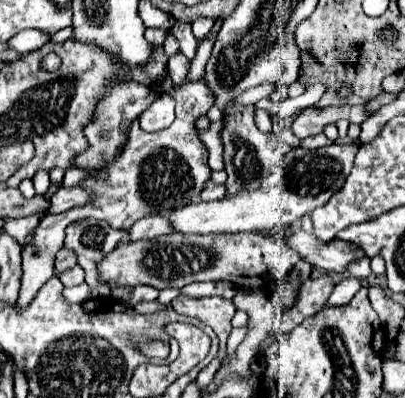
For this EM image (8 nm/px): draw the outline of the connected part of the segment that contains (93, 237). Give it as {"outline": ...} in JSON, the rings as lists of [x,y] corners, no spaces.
{"outline":[[[82,219],[66,227],[64,249],[76,253],[78,265],[86,273],[86,283],[90,285],[90,289],[94,289],[92,299],[110,295],[108,287],[98,281],[96,261],[100,261],[106,253],[110,253],[122,239],[124,239],[124,231],[112,229],[108,223],[96,219]]]}

